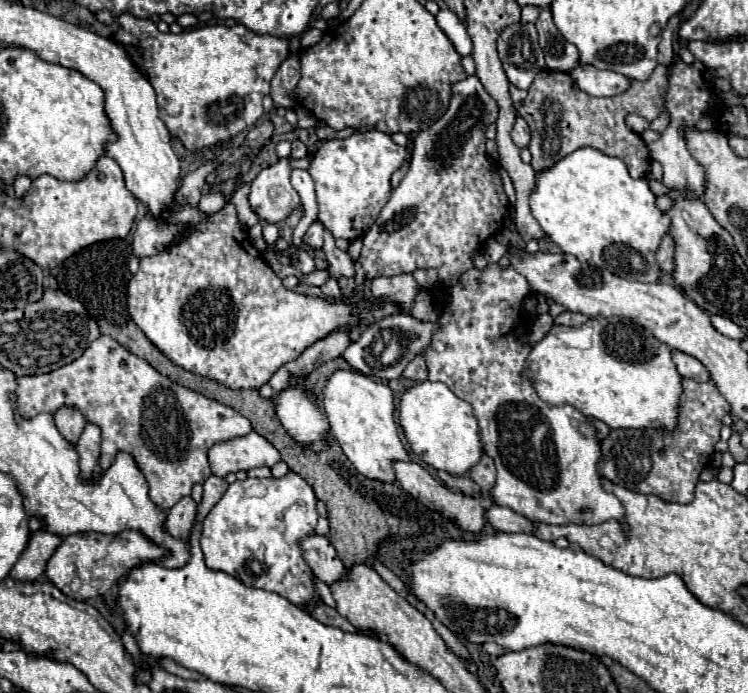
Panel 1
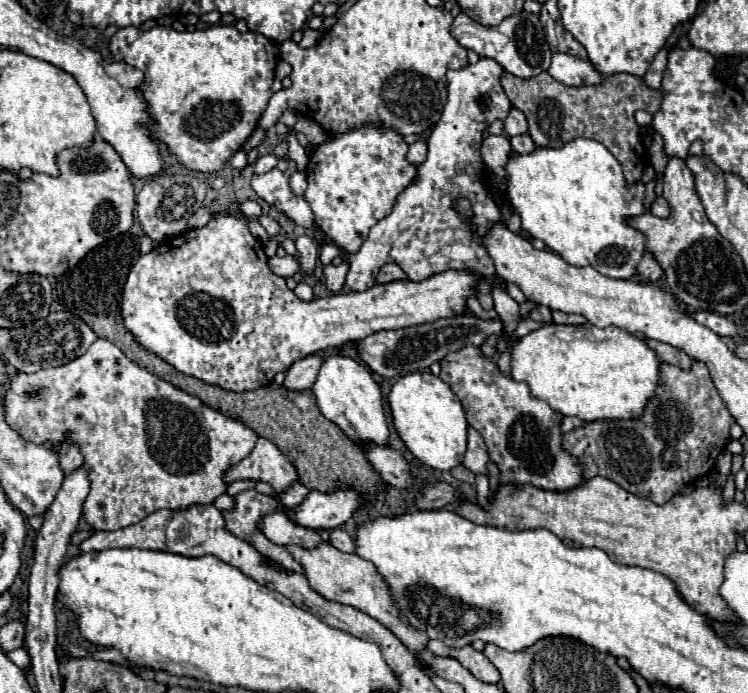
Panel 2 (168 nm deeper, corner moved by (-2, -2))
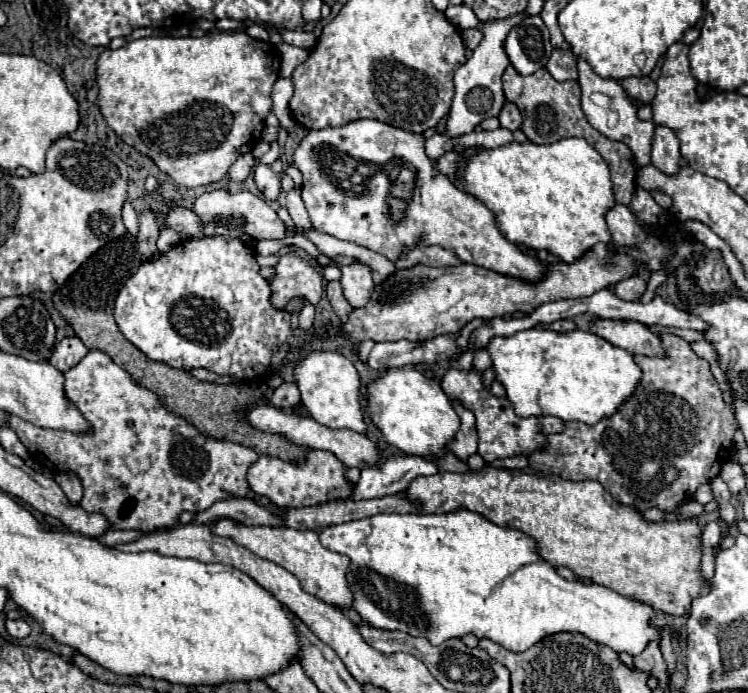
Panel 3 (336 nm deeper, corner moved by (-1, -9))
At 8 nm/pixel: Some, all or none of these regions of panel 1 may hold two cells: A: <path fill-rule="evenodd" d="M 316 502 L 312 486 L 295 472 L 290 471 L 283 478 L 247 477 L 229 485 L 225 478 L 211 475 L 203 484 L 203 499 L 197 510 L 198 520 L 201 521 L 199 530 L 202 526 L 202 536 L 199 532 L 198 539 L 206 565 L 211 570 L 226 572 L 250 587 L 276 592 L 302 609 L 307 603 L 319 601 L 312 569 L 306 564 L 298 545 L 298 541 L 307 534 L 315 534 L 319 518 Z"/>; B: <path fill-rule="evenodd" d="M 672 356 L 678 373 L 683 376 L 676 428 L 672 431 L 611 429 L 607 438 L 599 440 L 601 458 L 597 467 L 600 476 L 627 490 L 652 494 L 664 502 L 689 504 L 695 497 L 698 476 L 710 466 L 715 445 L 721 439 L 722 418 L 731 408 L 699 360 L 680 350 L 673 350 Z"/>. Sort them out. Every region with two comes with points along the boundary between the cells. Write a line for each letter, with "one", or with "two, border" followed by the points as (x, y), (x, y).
A: two, border (228, 485), (225, 492), (201, 521)
B: two, border (683, 378), (687, 377), (695, 381), (710, 379)

